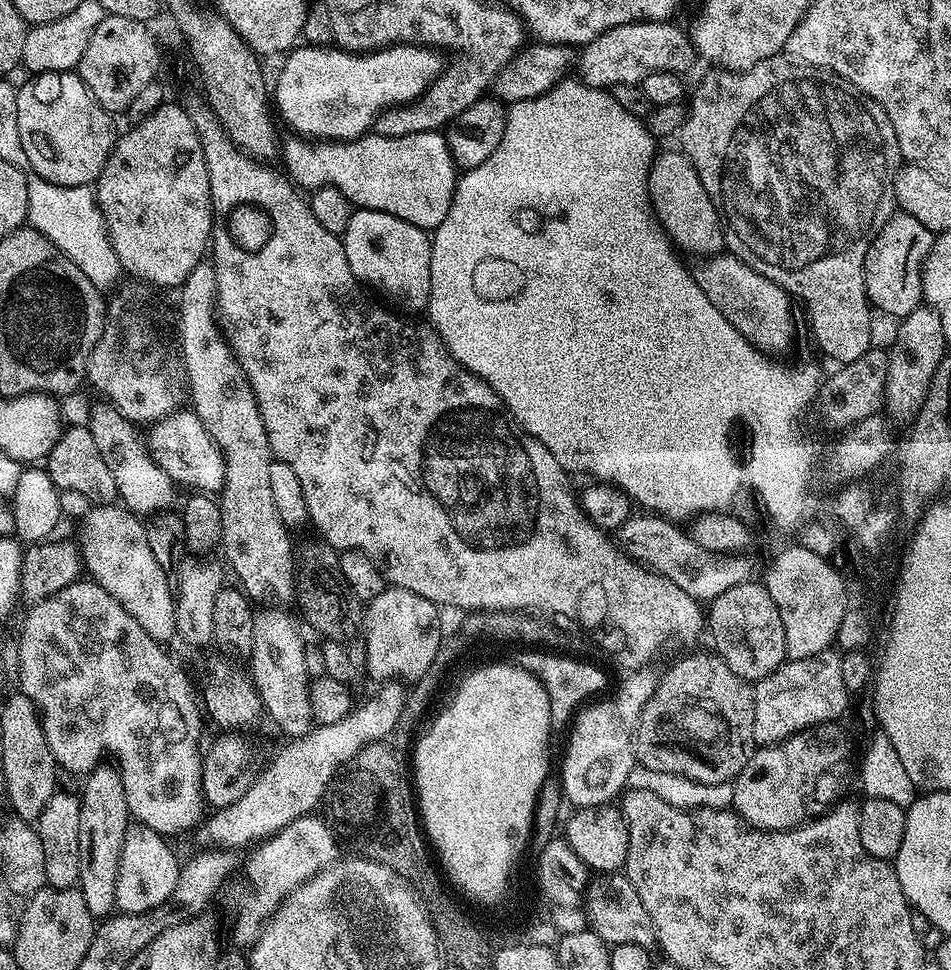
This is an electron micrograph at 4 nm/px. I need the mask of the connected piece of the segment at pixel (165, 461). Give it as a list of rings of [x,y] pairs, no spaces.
[[[175,411],[147,429],[146,447],[152,461],[172,479],[173,485],[194,488],[197,493],[216,494],[224,486],[224,455],[213,442],[195,411]]]

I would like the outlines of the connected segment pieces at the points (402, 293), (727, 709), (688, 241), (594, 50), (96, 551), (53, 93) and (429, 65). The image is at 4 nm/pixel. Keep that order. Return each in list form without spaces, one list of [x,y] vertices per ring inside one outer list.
[[[369,208],[353,211],[348,217],[342,239],[346,262],[354,270],[356,279],[369,289],[377,288],[393,296],[408,308],[427,309],[430,290],[430,254],[434,251],[429,233],[394,214],[372,212]]]
[[[708,652],[682,657],[665,676],[659,677],[654,694],[644,703],[644,728],[636,759],[655,772],[684,776],[699,784],[724,786],[727,780],[743,773],[746,762],[758,748],[754,738],[756,690],[747,680],[734,674],[720,656]]]
[[[661,151],[652,162],[648,175],[648,197],[652,200],[652,211],[669,241],[681,253],[711,258],[725,251],[724,230],[714,202],[706,194],[703,182],[698,178],[694,166],[683,151]]]
[[[641,20],[638,24],[623,24],[622,26],[618,26],[617,28],[611,28],[610,30],[606,30],[599,36],[598,38],[594,38],[589,44],[583,45],[582,51],[584,52],[581,56],[578,56],[578,64],[580,60],[580,73],[578,73],[579,79],[583,81],[585,84],[589,84],[592,88],[602,88],[605,90],[615,89],[615,84],[628,84],[624,86],[636,86],[639,85],[641,80],[645,80],[650,74],[654,74],[655,72],[674,72],[677,74],[685,74],[684,72],[688,72],[692,68],[692,63],[697,63],[698,57],[696,54],[696,48],[693,46],[689,33],[687,31],[684,32],[680,28],[675,28],[675,23],[672,22],[661,22],[658,20]]]
[[[100,502],[95,506],[97,508],[92,508],[85,514],[84,521],[80,524],[80,540],[78,539],[82,564],[87,575],[95,583],[100,584],[102,590],[109,592],[129,612],[134,618],[134,622],[138,622],[144,627],[146,634],[150,634],[150,638],[167,642],[171,636],[173,638],[177,635],[177,601],[174,599],[173,585],[171,583],[168,585],[169,573],[158,566],[158,562],[154,558],[154,550],[150,550],[150,542],[146,538],[146,527],[142,523],[141,517],[137,513],[112,502]]]
[[[75,71],[42,72],[35,77],[32,92],[20,96],[20,109],[14,115],[14,123],[20,132],[20,145],[28,159],[27,167],[43,180],[49,180],[63,188],[83,188],[99,180],[108,154],[112,150],[114,135],[109,113],[90,94]]]
[[[396,44],[369,51],[367,54],[339,52],[336,46],[306,46],[296,57],[285,62],[274,84],[274,104],[294,127],[308,138],[323,138],[328,142],[347,142],[363,136],[373,127],[373,121],[385,108],[403,106],[421,99],[441,75],[440,62],[431,47]]]

